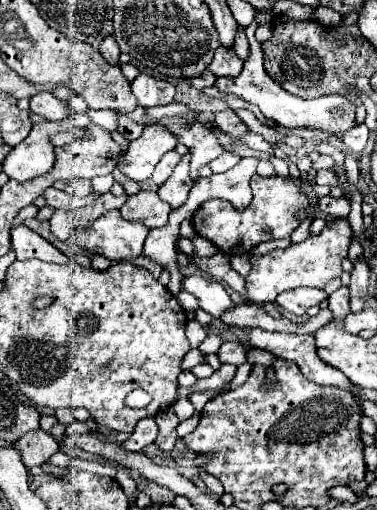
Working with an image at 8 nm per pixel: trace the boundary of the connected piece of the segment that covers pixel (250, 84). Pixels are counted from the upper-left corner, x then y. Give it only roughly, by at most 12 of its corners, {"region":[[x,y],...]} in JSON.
{"region":[[257,23],[245,27],[251,53],[237,77],[215,87],[285,127],[333,135],[357,125],[343,95],[307,101],[267,75]]}

